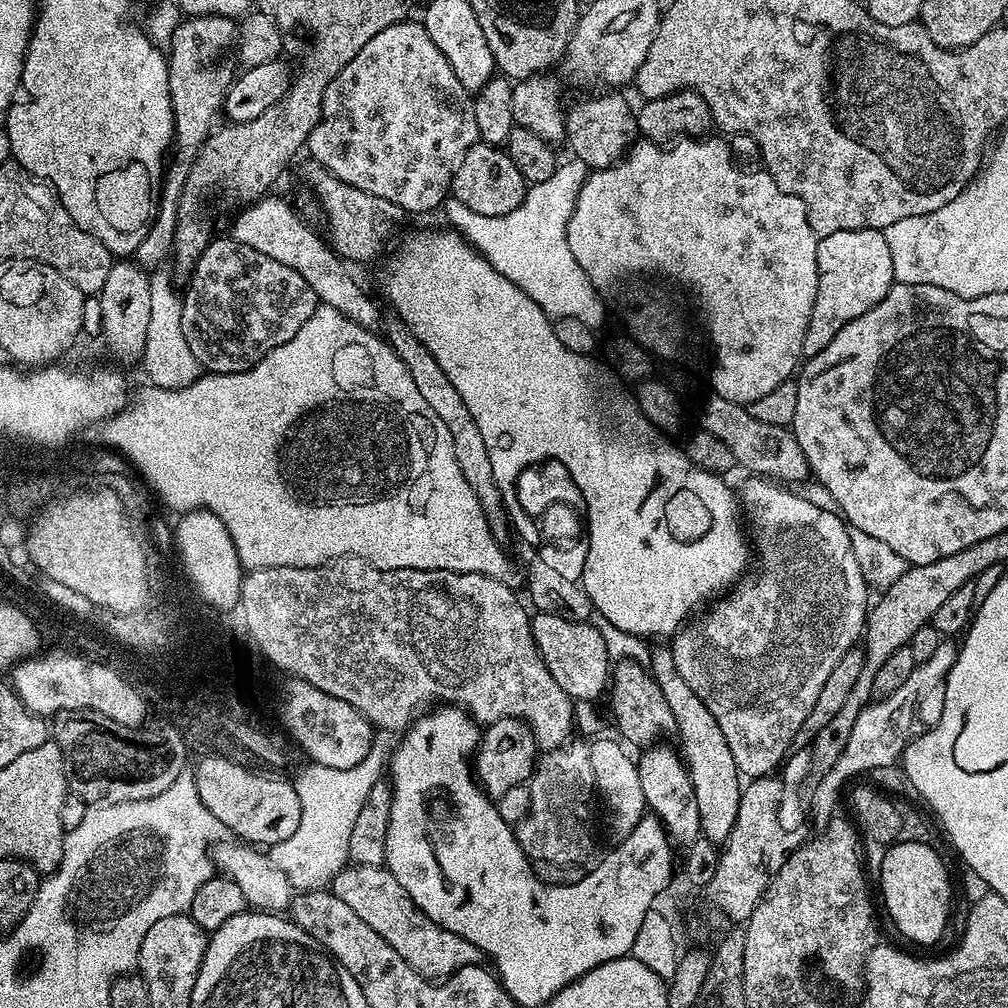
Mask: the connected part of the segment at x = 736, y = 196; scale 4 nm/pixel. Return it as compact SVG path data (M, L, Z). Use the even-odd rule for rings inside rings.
M708 134L703 138L681 138L667 146L651 142L633 143L616 164L606 169L589 171L578 194L574 214L570 214L568 241L574 258L578 258L578 266L586 270L586 278L590 278L596 291L611 307L612 304L616 307L617 314L629 328L625 329L649 353L701 368L696 370L702 373L711 388L722 394L722 398L730 398L730 402L747 406L764 397L769 390L774 390L774 386L782 386L782 382L793 379L794 373L801 367L804 356L802 338L806 338L806 326L810 326L810 310L814 310L814 298L818 294L818 237L810 226L802 198L783 192L766 170L747 172L739 166L744 167L733 155L729 141L719 140L716 134Z

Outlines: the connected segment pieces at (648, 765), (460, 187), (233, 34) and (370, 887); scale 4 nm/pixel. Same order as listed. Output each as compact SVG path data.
M664 742L645 747L638 756L638 779L642 781L642 794L651 815L657 816L669 837L677 845L687 846L701 839L700 819L698 818L698 798L694 798L694 786L690 782L688 766L675 747L667 748Z
M477 142L466 150L462 162L456 167L450 196L462 202L466 210L474 210L474 214L505 216L523 202L525 191L526 182L522 174L518 174L518 166L510 162L507 151L500 146Z
M193 16L181 19L172 36L168 58L168 81L170 102L174 118L174 147L170 152L164 182L160 186L160 203L156 206L156 217L146 230L146 238L138 242L134 263L145 270L156 270L164 259L173 255L174 230L178 226L178 202L186 186L192 163L198 158L202 146L208 141L217 123L216 112L223 109L228 87L238 72L238 24L230 16Z
M387 867L343 868L332 880L330 891L338 898L342 898L342 902L346 902L346 906L350 906L350 910L354 910L354 914L358 914L358 918L362 918L362 922L366 922L366 926L374 930L374 934L382 934L382 938L386 938L386 942L390 942L390 946L394 946L394 950L402 954L404 961L419 976L439 982L447 980L449 976L466 966L481 963L482 953L478 946L466 942L466 938L426 918L426 914L418 910L410 894L402 890L398 878L394 878L394 874L389 872Z

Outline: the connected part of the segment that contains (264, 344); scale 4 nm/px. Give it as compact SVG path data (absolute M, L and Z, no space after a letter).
M230 236L215 237L208 244L199 256L188 283L190 289L187 292L185 290L182 296L182 334L201 369L210 374L244 373L252 369L270 350L294 338L319 304L314 290L290 266L285 266Z

